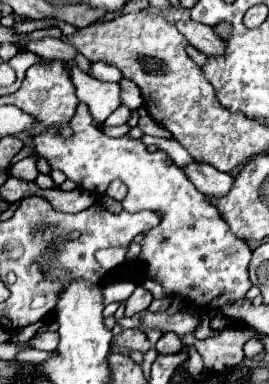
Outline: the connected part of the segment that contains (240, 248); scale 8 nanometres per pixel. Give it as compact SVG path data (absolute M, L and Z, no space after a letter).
M85 103L77 105L77 111L71 119L71 129L73 129L73 135L69 139L61 139L61 135L55 135L55 133L37 135L37 139L33 139L33 141L35 141L35 149L37 149L39 157L45 157L49 161L51 169L63 171L67 175L67 179L71 179L79 185L79 189L95 195L105 194L107 185L113 179L121 179L127 185L127 197L123 199L123 209L127 213L137 213L143 209L163 211L163 221L155 229L145 233L145 237L141 241L139 259L147 267L147 277L161 283L161 287L165 289L165 295L185 297L185 301L189 305L195 305L205 311L215 311L227 303L245 299L245 293L251 289L251 281L249 281L249 273L247 273L247 265L251 261L249 245L227 229L227 223L225 223L225 219L221 219L219 211L201 193L195 191L193 183L189 183L189 179L185 179L185 173L163 151L149 153L147 147L143 145L143 141L133 139L131 135L123 135L117 139L107 137L99 127L93 125Z

